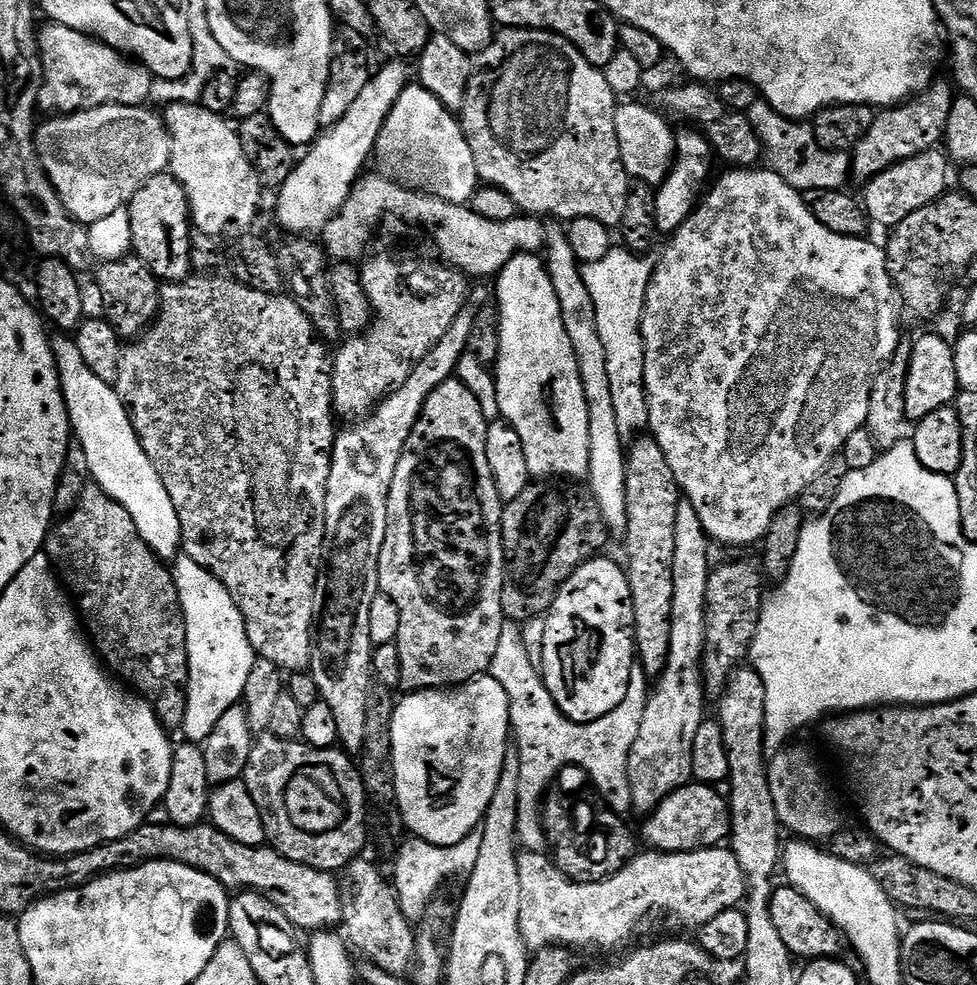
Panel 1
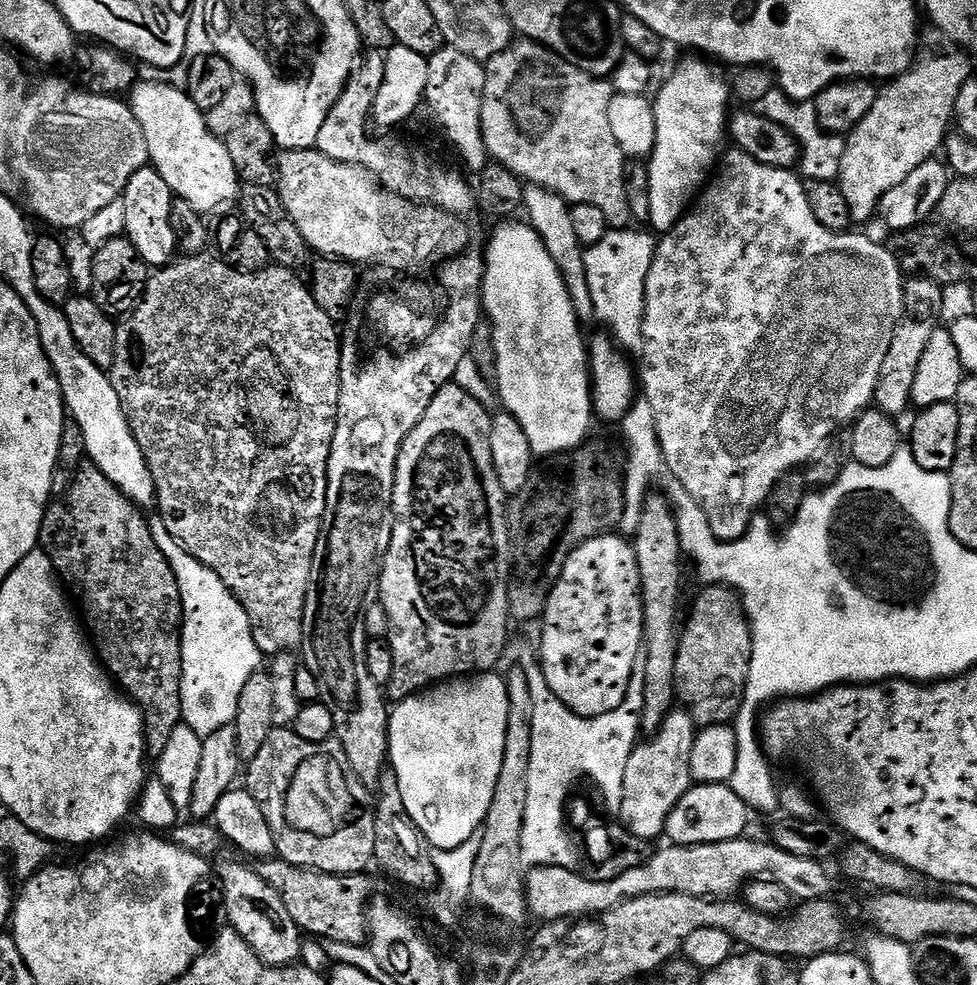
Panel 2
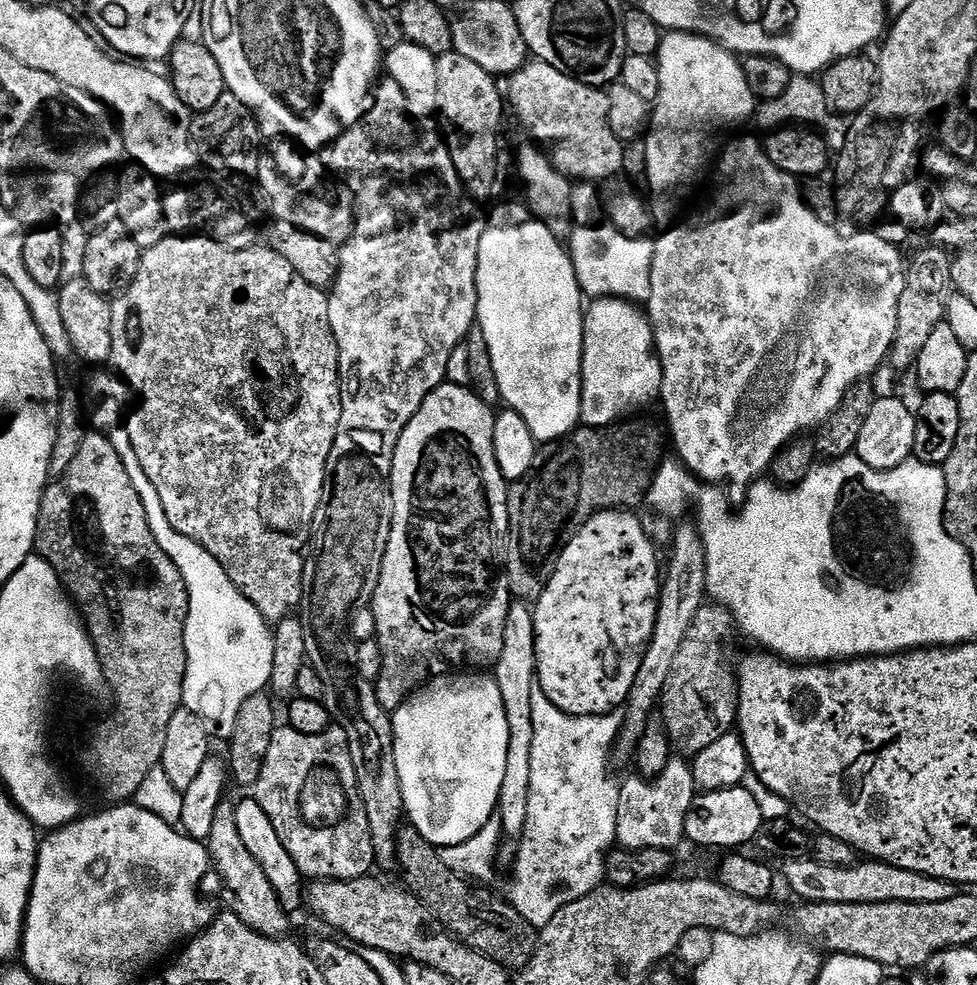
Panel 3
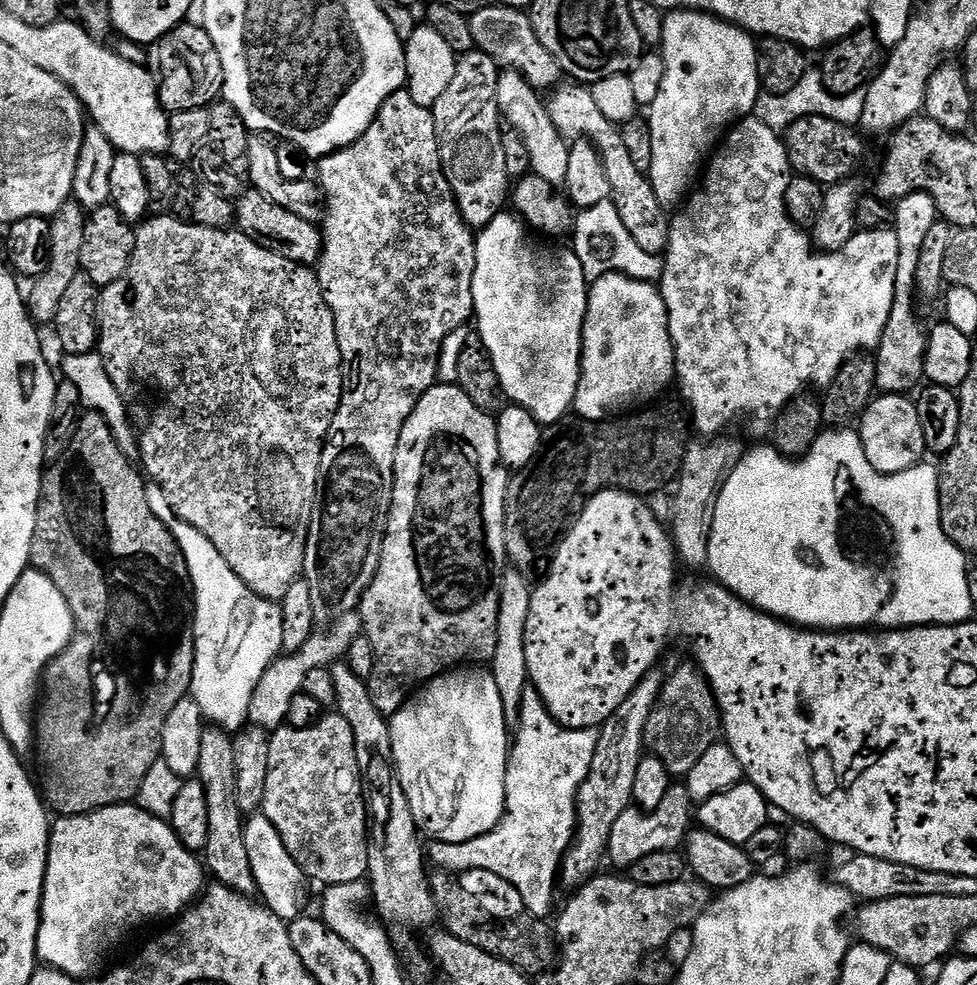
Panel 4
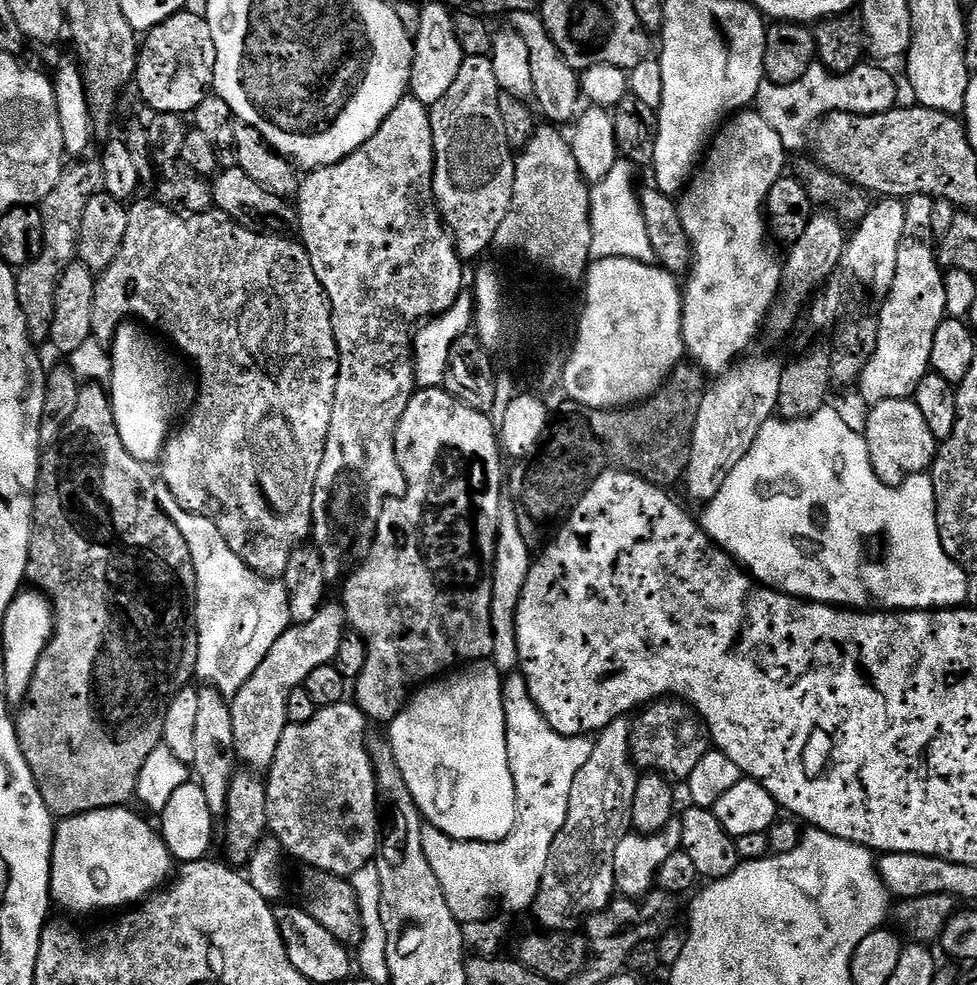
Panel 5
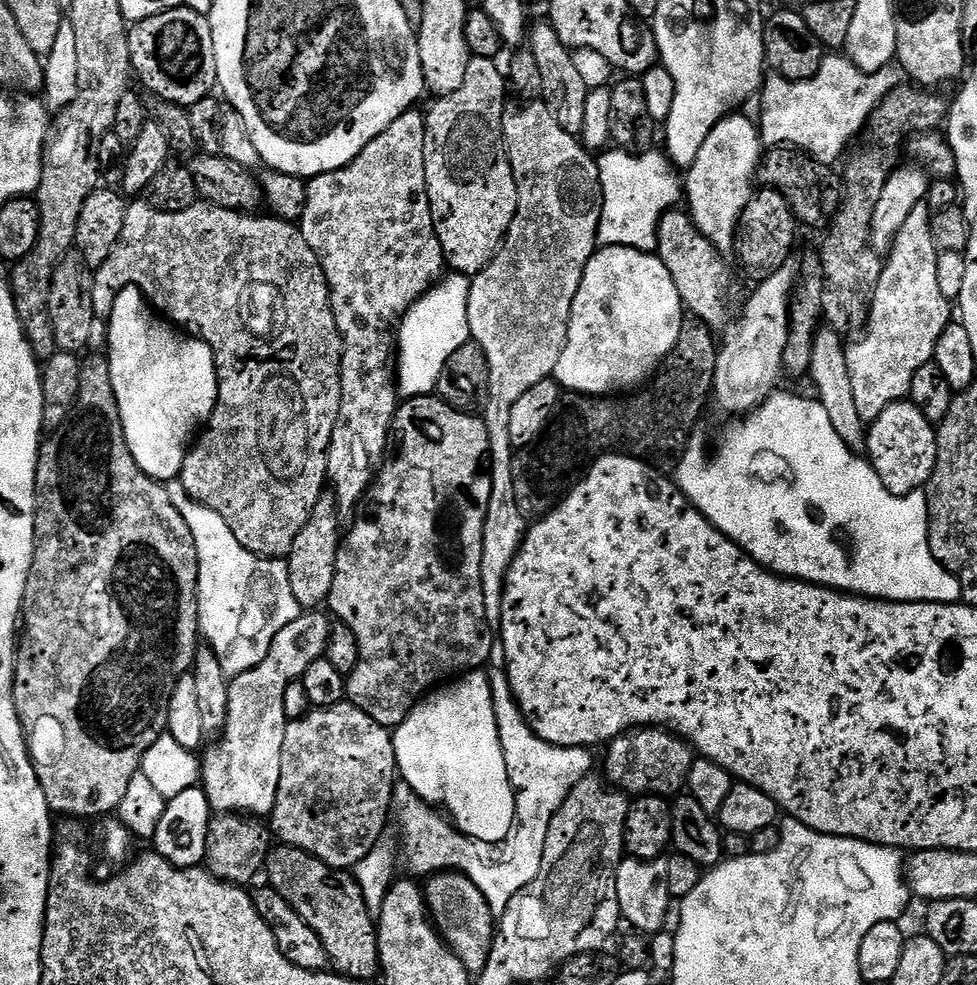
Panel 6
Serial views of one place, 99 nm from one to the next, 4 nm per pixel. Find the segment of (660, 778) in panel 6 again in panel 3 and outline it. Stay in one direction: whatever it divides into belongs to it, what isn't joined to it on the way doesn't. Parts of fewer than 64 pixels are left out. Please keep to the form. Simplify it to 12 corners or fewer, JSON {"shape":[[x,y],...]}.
{"shape":[[721,604],[694,614],[658,705],[681,757],[733,731]]}

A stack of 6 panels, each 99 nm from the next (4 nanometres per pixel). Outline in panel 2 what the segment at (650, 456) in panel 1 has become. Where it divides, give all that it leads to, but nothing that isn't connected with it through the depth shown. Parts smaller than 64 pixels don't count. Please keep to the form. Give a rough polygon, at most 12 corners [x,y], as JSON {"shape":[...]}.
{"shape":[[663,495],[631,546],[644,598],[640,727],[676,700],[680,539]]}

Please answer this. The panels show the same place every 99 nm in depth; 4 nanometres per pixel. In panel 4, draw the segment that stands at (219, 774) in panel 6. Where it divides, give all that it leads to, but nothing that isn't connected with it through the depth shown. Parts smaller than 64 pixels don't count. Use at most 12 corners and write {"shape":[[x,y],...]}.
{"shape":[[359,611],[277,656],[250,698],[249,721],[275,730],[306,674],[347,657]]}

